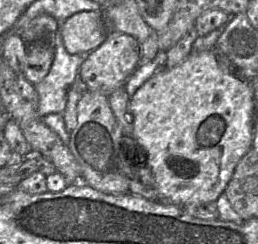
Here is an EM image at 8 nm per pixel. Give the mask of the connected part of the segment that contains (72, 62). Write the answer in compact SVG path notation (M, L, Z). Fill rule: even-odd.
M61 24L59 26L51 37L54 60L50 71L41 82L34 84L39 97L38 115L41 118L65 111L68 91L79 77L80 66L88 55L70 54L62 39Z

